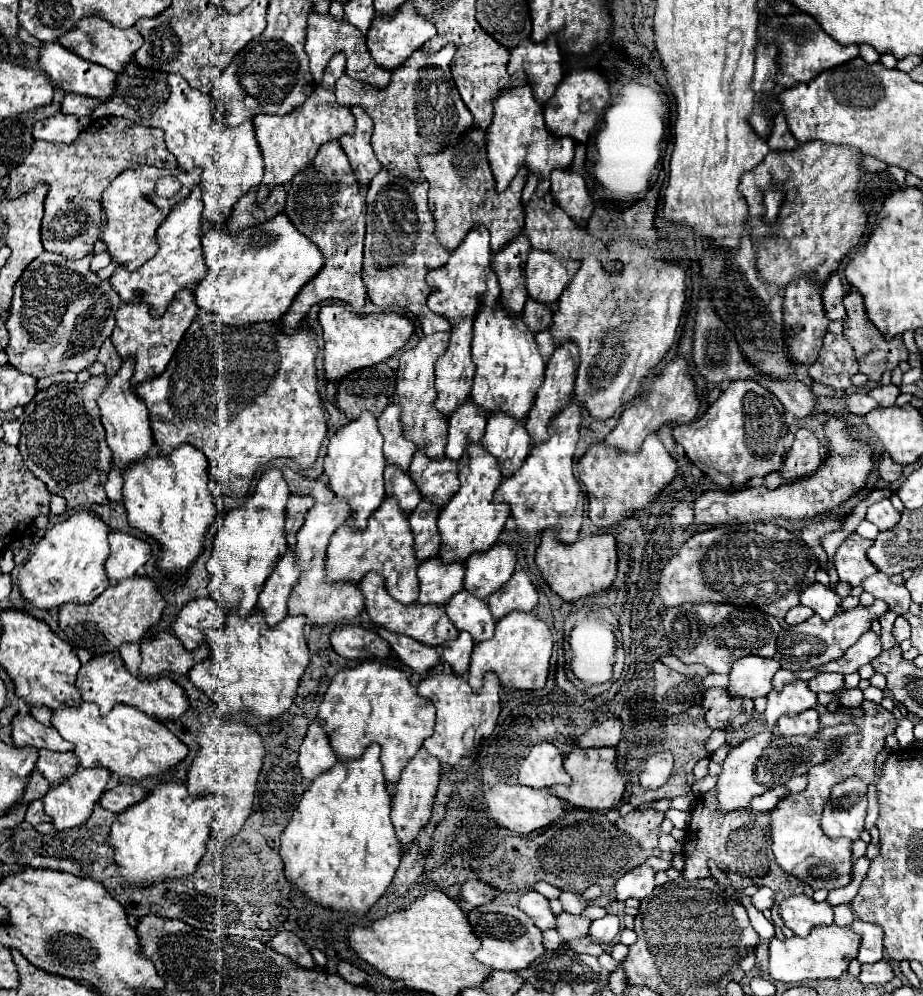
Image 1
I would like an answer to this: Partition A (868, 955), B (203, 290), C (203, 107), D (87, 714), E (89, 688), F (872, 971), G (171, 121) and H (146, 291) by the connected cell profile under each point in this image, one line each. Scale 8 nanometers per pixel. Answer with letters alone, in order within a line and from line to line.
A
B
C G
D
E
F
H

